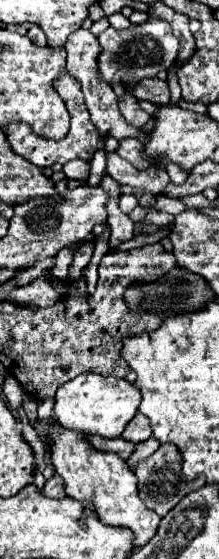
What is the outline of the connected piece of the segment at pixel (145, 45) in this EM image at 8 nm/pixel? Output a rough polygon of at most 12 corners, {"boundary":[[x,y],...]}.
{"boundary":[[156,18],[98,36],[108,84],[168,70],[180,42]]}

